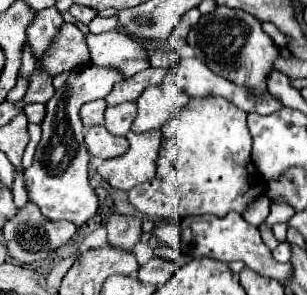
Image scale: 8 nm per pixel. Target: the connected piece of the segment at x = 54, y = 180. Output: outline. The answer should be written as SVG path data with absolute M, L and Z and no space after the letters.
M89 63L85 65L85 69L71 71L67 83L61 89L57 89L53 99L47 103L47 113L41 123L43 135L37 145L33 165L23 173L29 201L35 203L47 219L67 219L81 227L97 213L99 199L89 185L89 151L83 141L83 123L79 117L79 109L89 101L107 97L113 85L121 79L123 77L117 71L101 69Z

